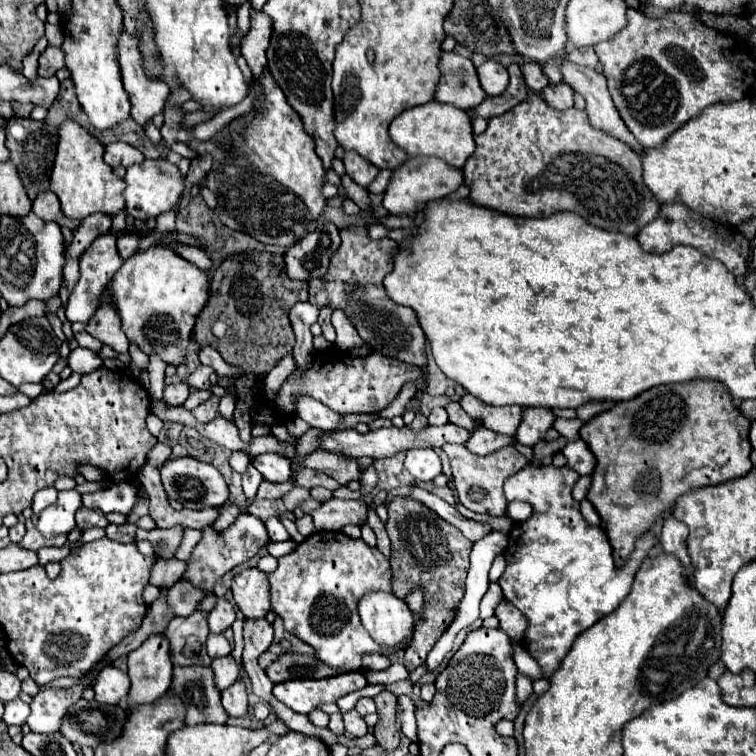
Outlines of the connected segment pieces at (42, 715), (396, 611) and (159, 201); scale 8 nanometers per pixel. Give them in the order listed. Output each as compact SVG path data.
M95 666L81 682L79 686L73 686L69 690L43 690L33 698L31 714L27 718L27 726L33 732L57 732L61 728L61 720L67 714L67 710L81 698L81 694L95 684L95 678L99 674L99 666Z
M365 594L359 614L369 636L383 648L405 650L413 640L413 614L393 594Z
M161 158L161 166L159 166L159 160L145 160L141 164L127 168L125 182L127 182L127 188L125 188L123 196L125 196L125 204L127 204L127 214L131 214L135 220L157 218L161 212L171 210L177 204L177 200L185 188L185 180L181 176L179 168L175 164L171 164L167 158Z

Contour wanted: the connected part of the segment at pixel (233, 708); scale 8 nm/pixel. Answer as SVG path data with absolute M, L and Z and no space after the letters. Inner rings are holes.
M237 680L227 690L221 692L223 708L229 716L245 716L247 714L247 692L243 680Z

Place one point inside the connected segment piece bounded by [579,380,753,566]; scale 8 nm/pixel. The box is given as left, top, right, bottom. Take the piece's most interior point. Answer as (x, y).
(693, 435)

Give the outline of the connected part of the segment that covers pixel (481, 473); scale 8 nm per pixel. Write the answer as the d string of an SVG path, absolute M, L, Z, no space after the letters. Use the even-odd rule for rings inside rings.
M445 444L443 452L451 460L451 470L453 470L453 480L457 484L459 500L465 508L477 512L477 514L489 514L489 516L505 516L507 512L507 500L503 496L503 482L517 474L525 464L525 456L521 456L513 444L507 448L501 448L493 454L487 456L475 456L471 454L463 444Z

